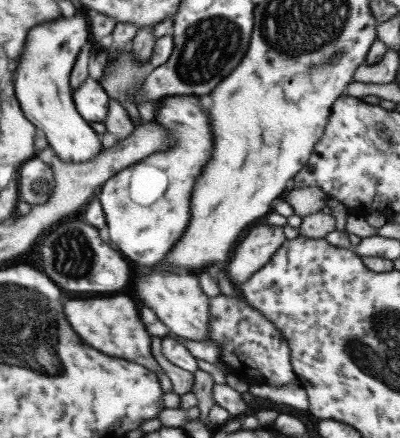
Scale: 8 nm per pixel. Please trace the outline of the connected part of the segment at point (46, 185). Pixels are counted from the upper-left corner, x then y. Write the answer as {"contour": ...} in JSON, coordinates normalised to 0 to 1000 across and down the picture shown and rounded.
{"contour":[[[93,356],[55,372],[50,388],[50,447],[75,468],[105,466],[133,443],[138,397],[123,374]]]}

